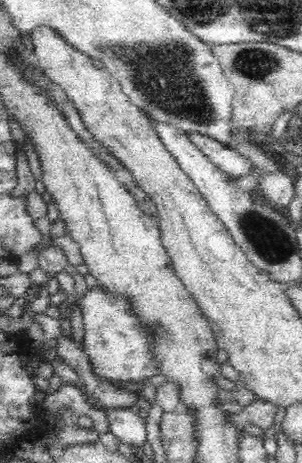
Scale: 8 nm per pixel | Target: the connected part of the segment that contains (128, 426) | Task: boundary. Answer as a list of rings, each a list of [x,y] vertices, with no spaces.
[[[101,406],[100,411],[107,415],[109,432],[119,439],[120,443],[127,443],[133,447],[143,447],[147,441],[145,418],[127,408]]]

